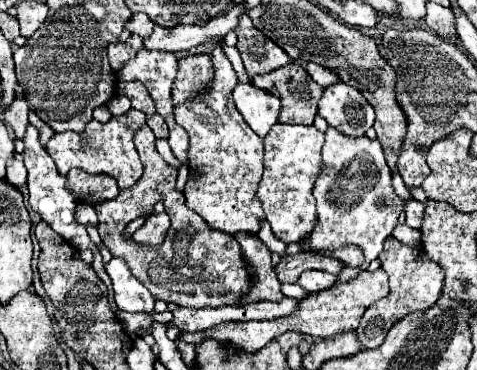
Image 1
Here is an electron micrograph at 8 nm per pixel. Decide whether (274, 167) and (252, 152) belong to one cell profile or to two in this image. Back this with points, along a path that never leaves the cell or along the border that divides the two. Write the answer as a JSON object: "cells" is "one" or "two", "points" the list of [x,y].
{"cells":"two","points":[[263,138],[264,171],[262,174],[261,182],[258,186],[257,197],[258,200],[262,203],[264,218]]}

